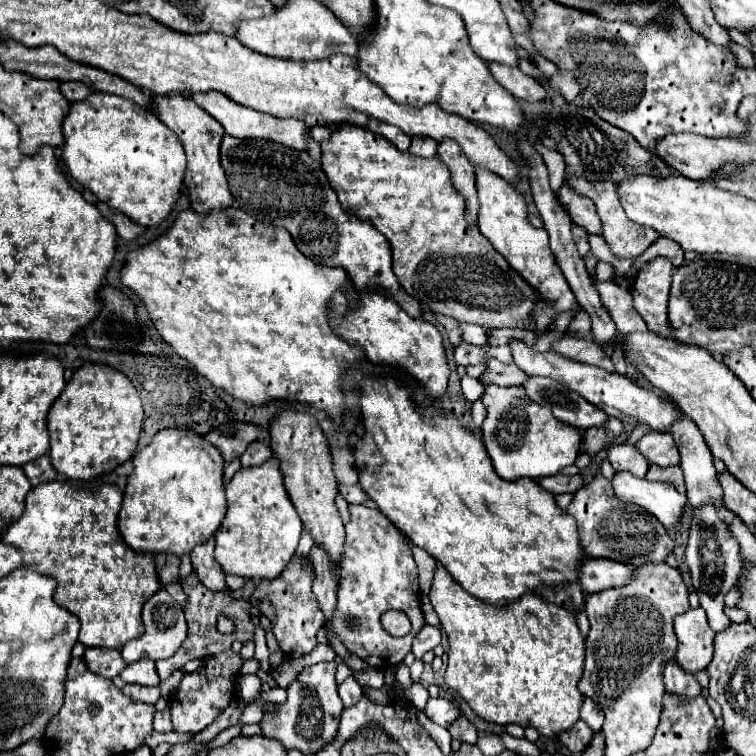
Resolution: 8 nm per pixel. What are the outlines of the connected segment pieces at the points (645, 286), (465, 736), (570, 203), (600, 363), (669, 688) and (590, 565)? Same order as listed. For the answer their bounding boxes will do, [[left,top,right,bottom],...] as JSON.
[[629,257,673,337],[449,715,477,743],[559,185,603,235],[551,337,615,371],[663,659,701,699],[581,559,635,593]]

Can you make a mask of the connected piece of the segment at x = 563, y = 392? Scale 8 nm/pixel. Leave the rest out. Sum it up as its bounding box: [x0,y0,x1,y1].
[525,377,607,431]

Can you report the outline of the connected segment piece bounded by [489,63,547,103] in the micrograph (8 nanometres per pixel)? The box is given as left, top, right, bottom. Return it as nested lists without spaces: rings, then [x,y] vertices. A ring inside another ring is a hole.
[[[489,63],[489,69],[493,71],[493,77],[505,85],[505,89],[521,99],[521,101],[531,101],[531,103],[539,103],[547,97],[545,87],[541,87],[541,83],[537,83],[535,79],[527,77],[521,69],[513,69],[513,67],[503,67],[499,63]]]

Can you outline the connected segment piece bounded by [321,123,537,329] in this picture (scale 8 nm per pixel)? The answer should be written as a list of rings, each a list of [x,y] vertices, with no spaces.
[[[343,123],[321,143],[321,167],[341,207],[361,221],[369,221],[387,237],[393,251],[393,273],[411,297],[419,299],[431,311],[453,317],[459,323],[477,323],[485,329],[531,327],[529,319],[537,301],[535,291],[507,267],[507,261],[475,227],[467,225],[463,217],[463,197],[451,187],[447,165],[443,165],[441,159],[419,159],[407,151],[395,151],[381,135],[353,123]]]

